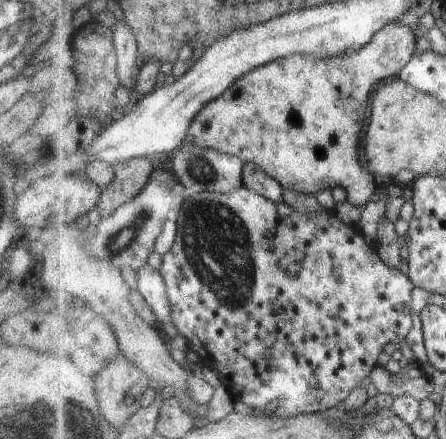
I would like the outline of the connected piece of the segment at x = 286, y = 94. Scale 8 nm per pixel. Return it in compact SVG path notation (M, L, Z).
M391 23L372 38L373 44L369 43L365 50L355 50L353 52L347 52L343 56L328 59L296 54L258 68L248 75L237 79L237 82L233 84L233 86L230 86L229 90L224 92L223 96L210 102L197 115L192 126L192 136L189 141L197 143L203 149L217 149L222 153L240 156L246 163L254 162L257 166L263 168L267 174L276 178L286 190L298 190L305 194L316 195L324 190L332 190L335 186L340 186L347 192L347 202L363 209L369 203L369 200L371 200L371 196L373 196L375 192L378 192L379 188L378 183L375 182L373 172L369 172L369 170L361 164L361 134L363 134L365 124L367 124L367 110L369 110L367 104L369 104L369 96L371 96L371 92L375 92L375 90L378 89L377 84L379 84L379 82L383 82L383 80L387 80L387 78L391 78L391 76L396 76L397 78L401 76L403 69L413 60L413 57L416 56L415 54L417 54L419 31L419 28L414 26L403 25L402 23Z

